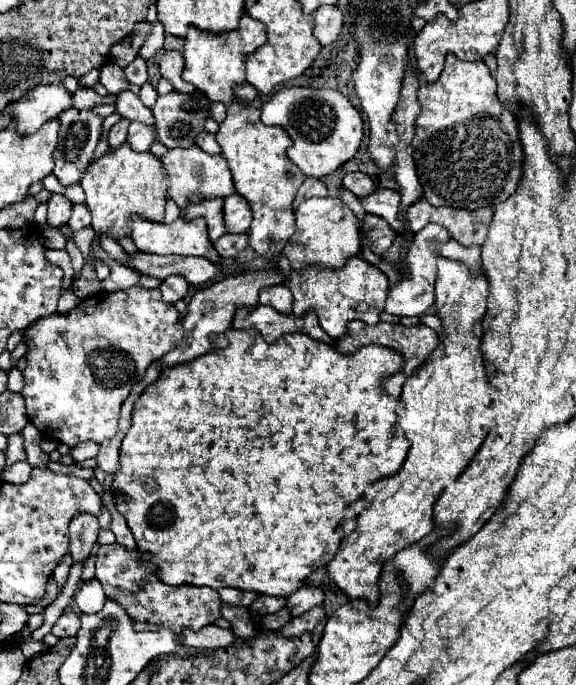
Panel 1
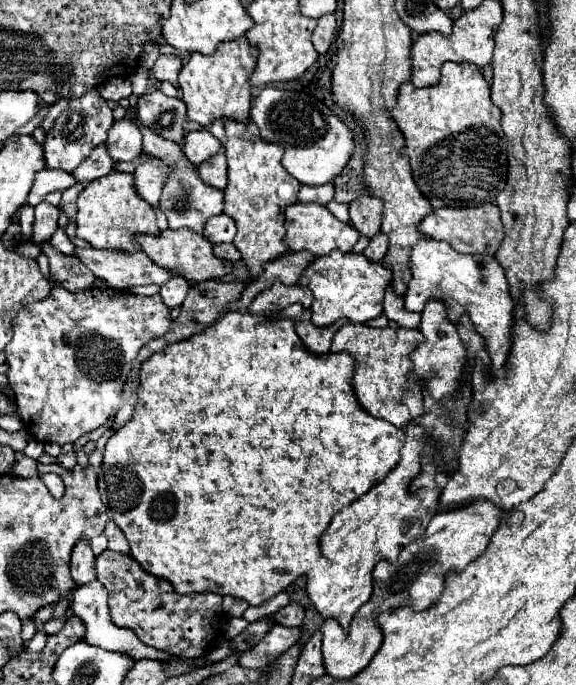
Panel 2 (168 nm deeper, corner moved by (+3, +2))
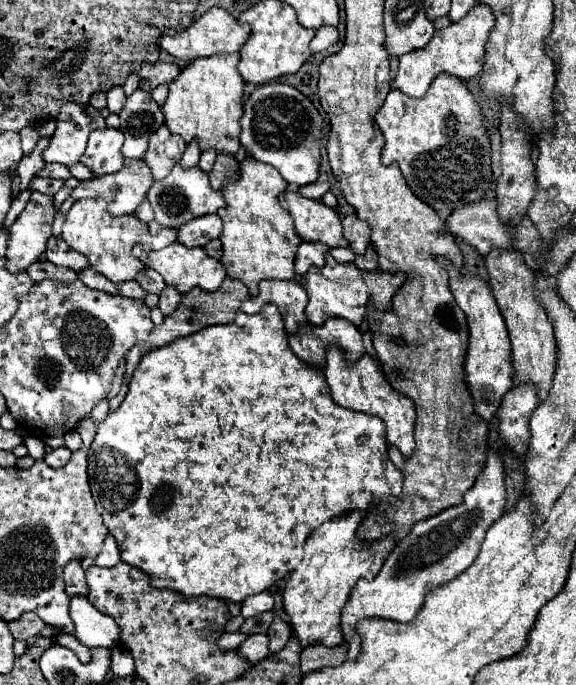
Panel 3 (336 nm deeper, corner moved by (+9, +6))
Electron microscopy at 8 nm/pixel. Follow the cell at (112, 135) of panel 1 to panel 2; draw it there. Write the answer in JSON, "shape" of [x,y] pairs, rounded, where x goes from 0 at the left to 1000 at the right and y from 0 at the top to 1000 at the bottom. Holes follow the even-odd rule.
{"shape":[[[175,209],[172,215],[165,215],[165,220],[151,229],[151,235],[144,235],[134,247],[130,247],[130,258],[137,267],[155,267],[161,261],[172,261],[186,253],[196,250],[196,241],[200,241],[200,232],[193,229],[189,218],[186,218],[186,209]]]}

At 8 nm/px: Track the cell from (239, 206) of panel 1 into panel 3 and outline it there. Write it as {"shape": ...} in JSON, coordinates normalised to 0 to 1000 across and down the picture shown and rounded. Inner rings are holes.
{"shape":[[[352,314],[307,334],[307,352],[321,361],[356,361],[363,352],[380,349],[380,343],[384,343],[380,314]]]}

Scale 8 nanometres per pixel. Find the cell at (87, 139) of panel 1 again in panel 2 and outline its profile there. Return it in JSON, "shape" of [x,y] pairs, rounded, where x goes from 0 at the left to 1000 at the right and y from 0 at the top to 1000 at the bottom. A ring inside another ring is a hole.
{"shape":[[[165,127],[151,130],[148,139],[120,150],[120,156],[95,174],[92,185],[82,191],[75,206],[82,244],[106,247],[106,250],[130,250],[158,226],[158,220],[172,209],[179,209],[179,200],[186,200],[186,191],[193,188],[196,177],[200,177],[196,165],[186,147],[172,139],[172,133]]]}

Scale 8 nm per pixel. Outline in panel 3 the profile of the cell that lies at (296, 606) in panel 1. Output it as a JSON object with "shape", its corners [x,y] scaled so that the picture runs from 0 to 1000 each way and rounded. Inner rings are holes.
{"shape":[[[477,901],[477,907],[474,907],[474,912],[467,915],[464,927],[467,927],[467,956],[484,953],[484,950],[498,942],[498,936],[502,936],[502,930],[505,930],[505,924],[502,924],[502,909],[495,909],[495,907],[488,907],[484,901]]]}

